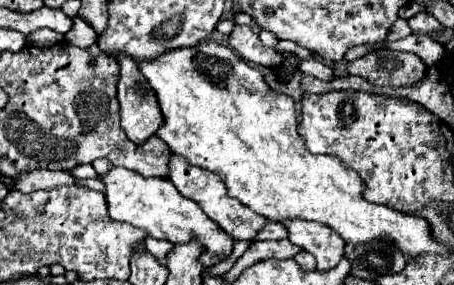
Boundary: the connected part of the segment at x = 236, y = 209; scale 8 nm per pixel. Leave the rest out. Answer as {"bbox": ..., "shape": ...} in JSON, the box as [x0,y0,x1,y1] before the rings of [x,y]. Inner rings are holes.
{"bbox":[170,154,266,244],"shape":[[[174,154],[170,160],[170,180],[184,196],[190,196],[198,204],[202,204],[202,210],[210,218],[218,220],[218,224],[222,224],[222,228],[226,228],[226,232],[230,232],[230,236],[234,236],[236,240],[246,240],[252,244],[256,240],[256,234],[262,230],[262,224],[266,224],[264,216],[252,212],[242,202],[226,196],[226,188],[218,180],[218,176],[214,176],[212,172],[206,172],[204,168],[194,168],[194,166],[186,164],[186,160],[182,160],[180,156],[174,156]]]}

